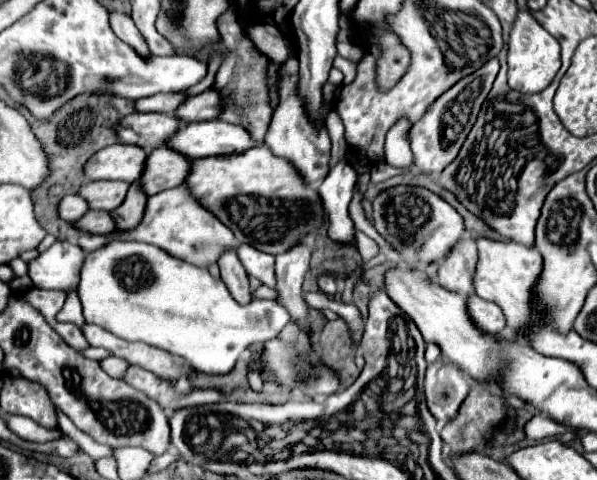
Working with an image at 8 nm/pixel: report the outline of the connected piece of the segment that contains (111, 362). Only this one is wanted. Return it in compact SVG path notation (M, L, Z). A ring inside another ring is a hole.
M107 356L107 358L100 361L99 364L101 364L101 368L103 368L109 376L113 376L113 378L121 378L121 376L125 374L127 366L129 366L123 358L117 358L117 356Z

